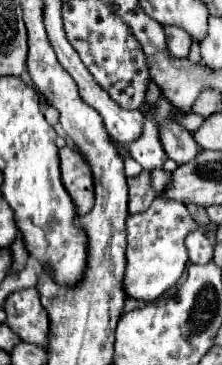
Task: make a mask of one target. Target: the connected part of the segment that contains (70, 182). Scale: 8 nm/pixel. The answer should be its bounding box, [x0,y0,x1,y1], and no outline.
[60,147,94,215]

